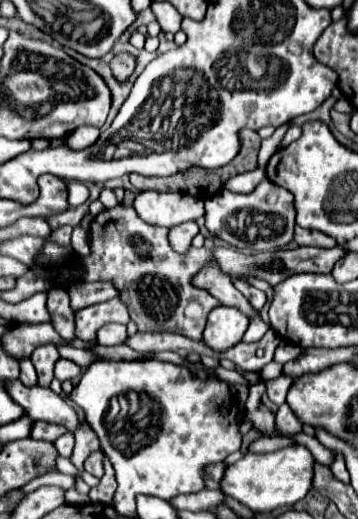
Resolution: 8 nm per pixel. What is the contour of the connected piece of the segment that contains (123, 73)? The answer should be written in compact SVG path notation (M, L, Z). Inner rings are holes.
M118 53L110 61L112 75L118 79L118 83L126 83L128 77L134 73L134 67L136 67L136 57L130 55L130 53Z

